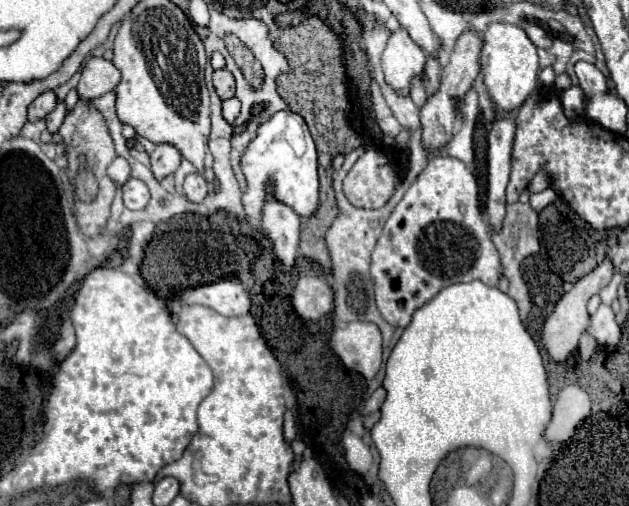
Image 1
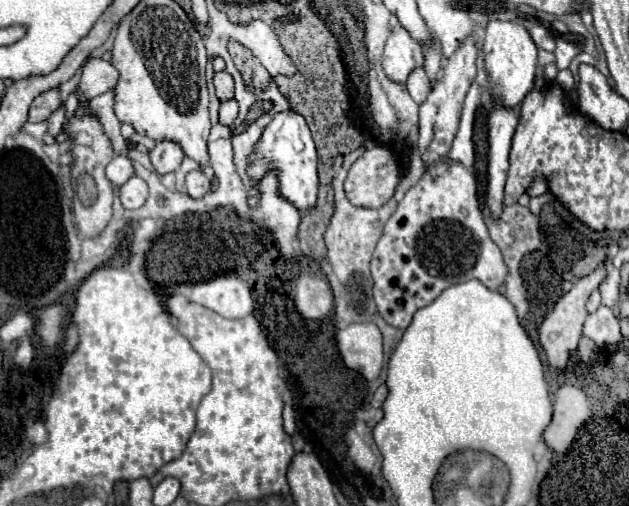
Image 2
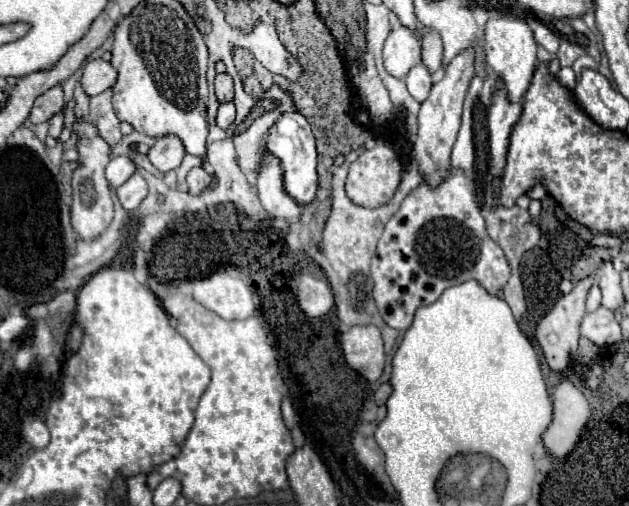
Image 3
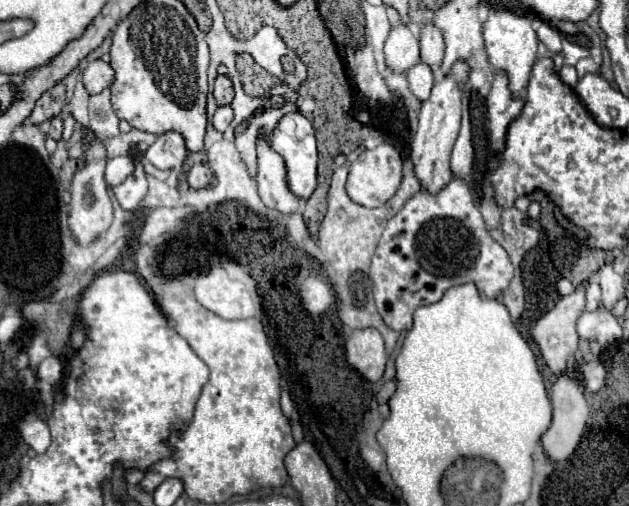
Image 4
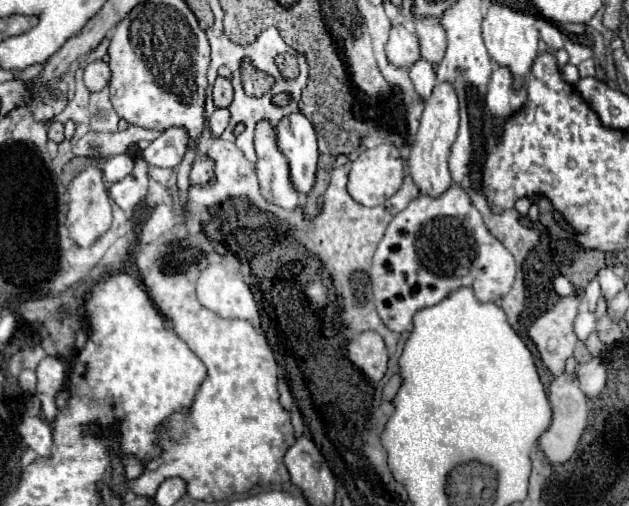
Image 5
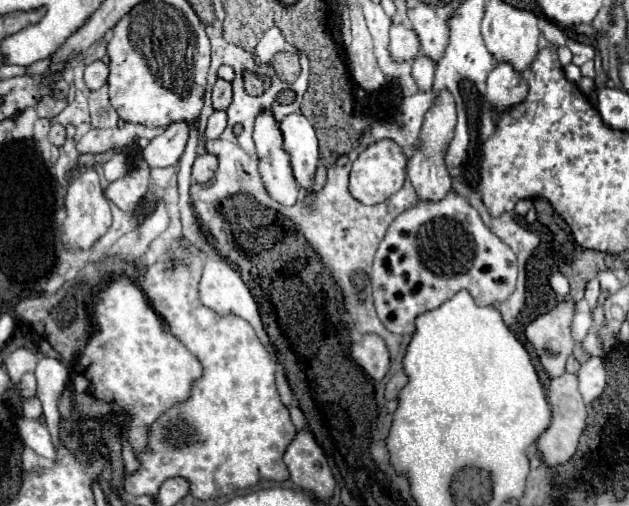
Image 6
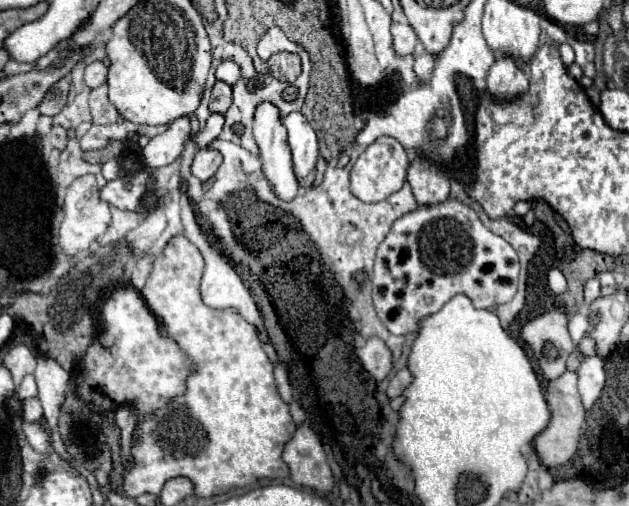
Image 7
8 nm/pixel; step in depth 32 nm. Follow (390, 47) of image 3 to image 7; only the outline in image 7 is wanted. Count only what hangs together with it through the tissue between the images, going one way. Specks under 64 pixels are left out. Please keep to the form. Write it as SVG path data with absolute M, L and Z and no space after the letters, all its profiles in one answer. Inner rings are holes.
M402 22L392 24L392 36L394 36L394 50L398 54L414 54L416 50L416 32Z

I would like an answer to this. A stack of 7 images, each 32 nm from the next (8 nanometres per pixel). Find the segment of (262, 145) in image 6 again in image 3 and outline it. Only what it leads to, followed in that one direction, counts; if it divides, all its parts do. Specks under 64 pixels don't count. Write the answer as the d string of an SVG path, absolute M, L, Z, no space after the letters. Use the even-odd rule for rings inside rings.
M264 148L260 150L260 170L258 170L258 196L264 210L278 222L292 222L304 210L288 192L284 192L284 172L280 172L280 160L272 160L272 156L264 156Z

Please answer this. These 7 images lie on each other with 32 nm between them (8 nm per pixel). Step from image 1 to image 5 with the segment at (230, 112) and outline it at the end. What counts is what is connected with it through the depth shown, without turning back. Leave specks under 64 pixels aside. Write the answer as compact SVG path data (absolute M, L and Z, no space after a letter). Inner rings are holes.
M218 108L218 110L210 116L210 134L212 134L212 136L220 136L220 134L226 130L228 120L230 120L228 108Z

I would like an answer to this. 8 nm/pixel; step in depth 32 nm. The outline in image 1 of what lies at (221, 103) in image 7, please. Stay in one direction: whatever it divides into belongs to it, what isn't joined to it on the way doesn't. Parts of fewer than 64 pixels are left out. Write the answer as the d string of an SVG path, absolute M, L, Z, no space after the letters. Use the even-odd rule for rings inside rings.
M228 70L214 72L214 88L220 100L228 100L234 96L234 76Z

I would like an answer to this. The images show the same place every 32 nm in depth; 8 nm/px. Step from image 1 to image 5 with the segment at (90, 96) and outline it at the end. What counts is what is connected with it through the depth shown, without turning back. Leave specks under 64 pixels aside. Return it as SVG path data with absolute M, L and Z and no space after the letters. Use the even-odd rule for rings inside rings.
M102 60L86 64L86 68L84 68L84 82L86 82L86 88L90 92L102 90L110 82L110 68L108 68L108 64L102 62Z

